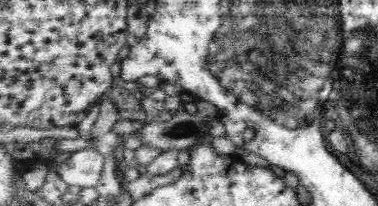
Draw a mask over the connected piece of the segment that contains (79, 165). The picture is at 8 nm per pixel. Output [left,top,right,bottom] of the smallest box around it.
[58,149,104,190]

